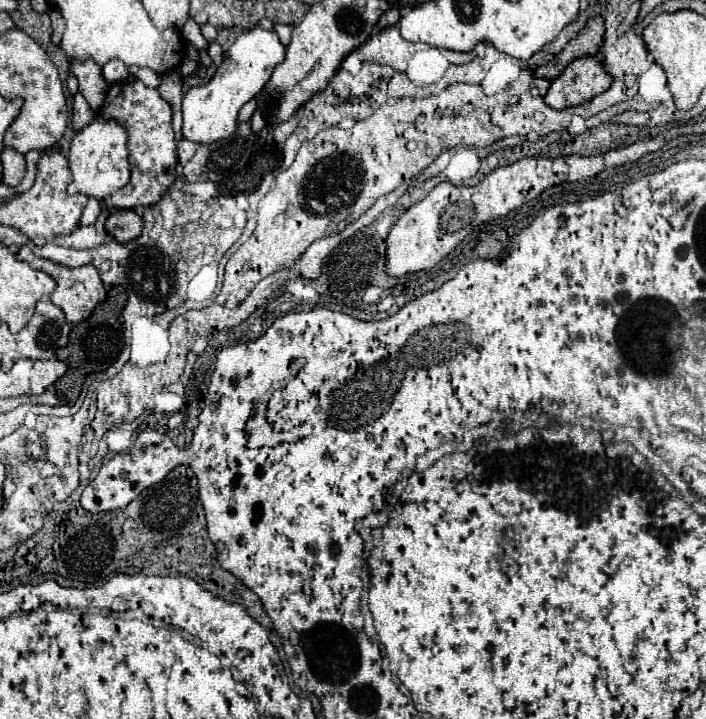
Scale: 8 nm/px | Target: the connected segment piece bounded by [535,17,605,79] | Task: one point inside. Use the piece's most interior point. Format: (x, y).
(588, 42)

